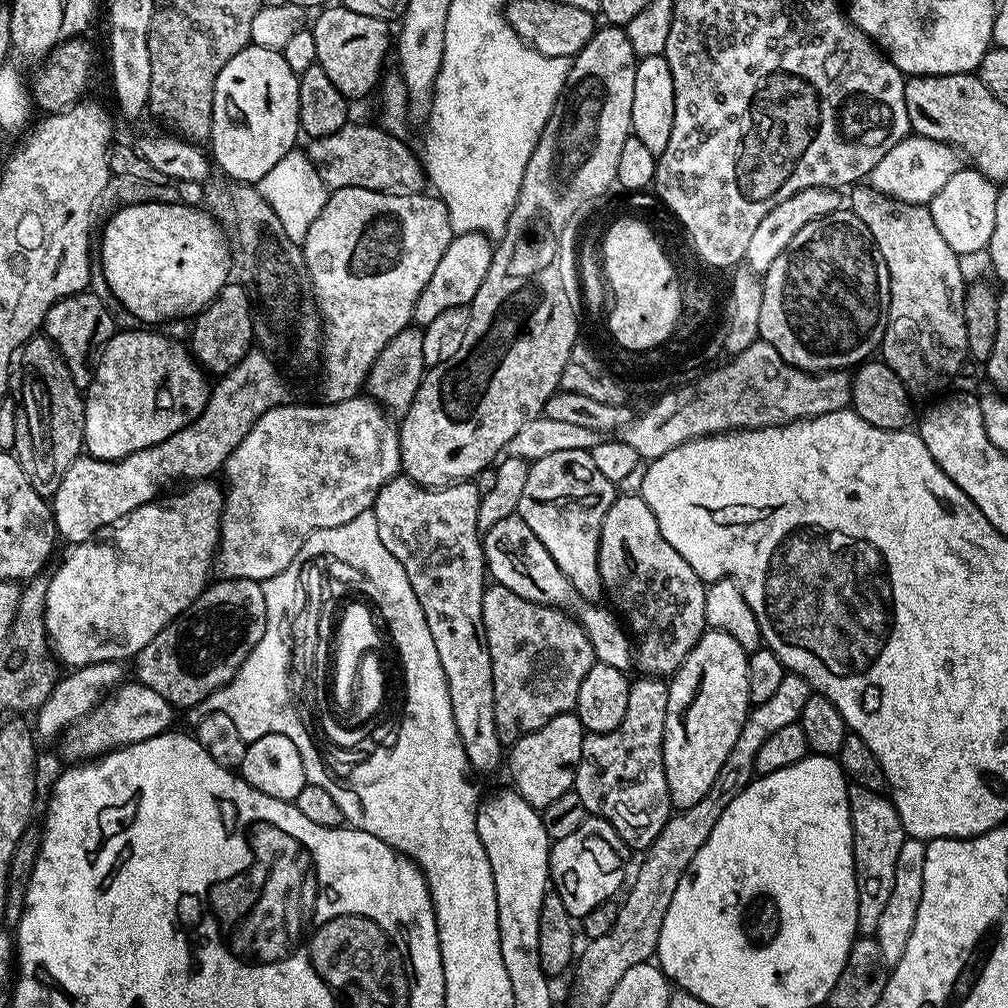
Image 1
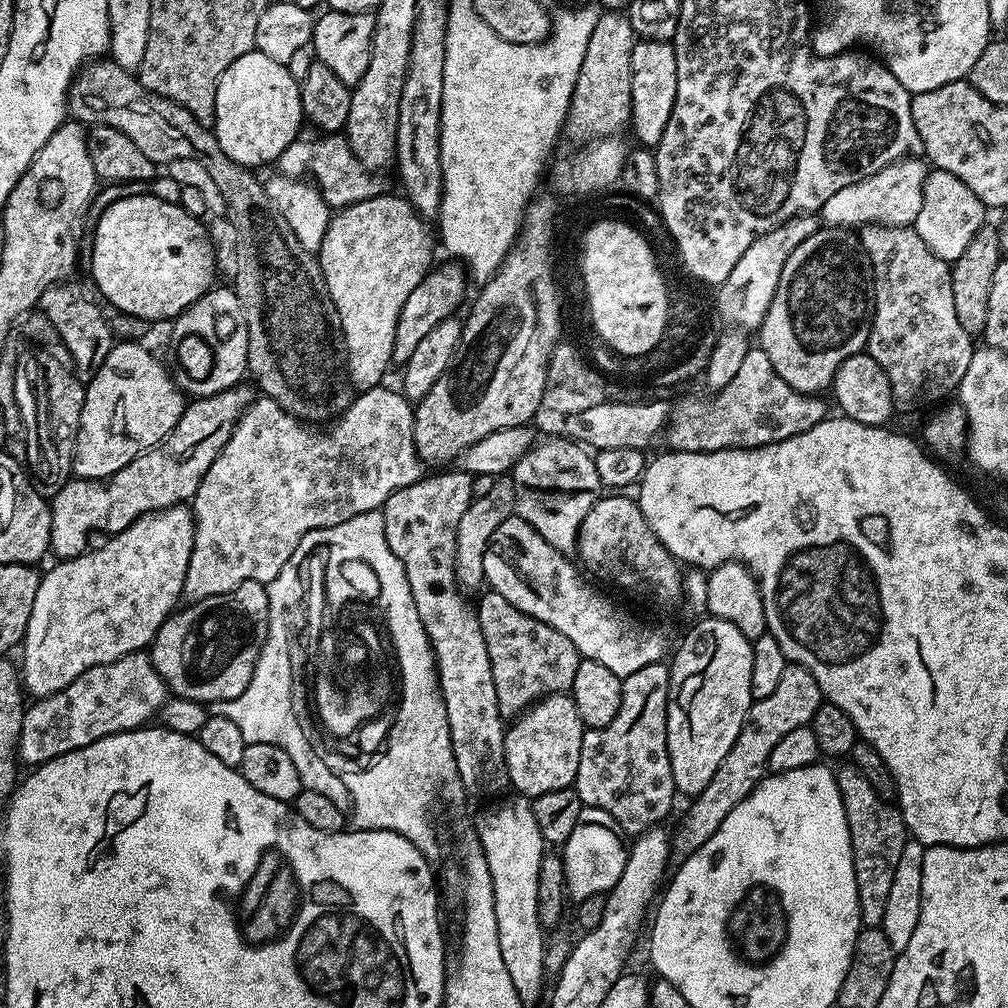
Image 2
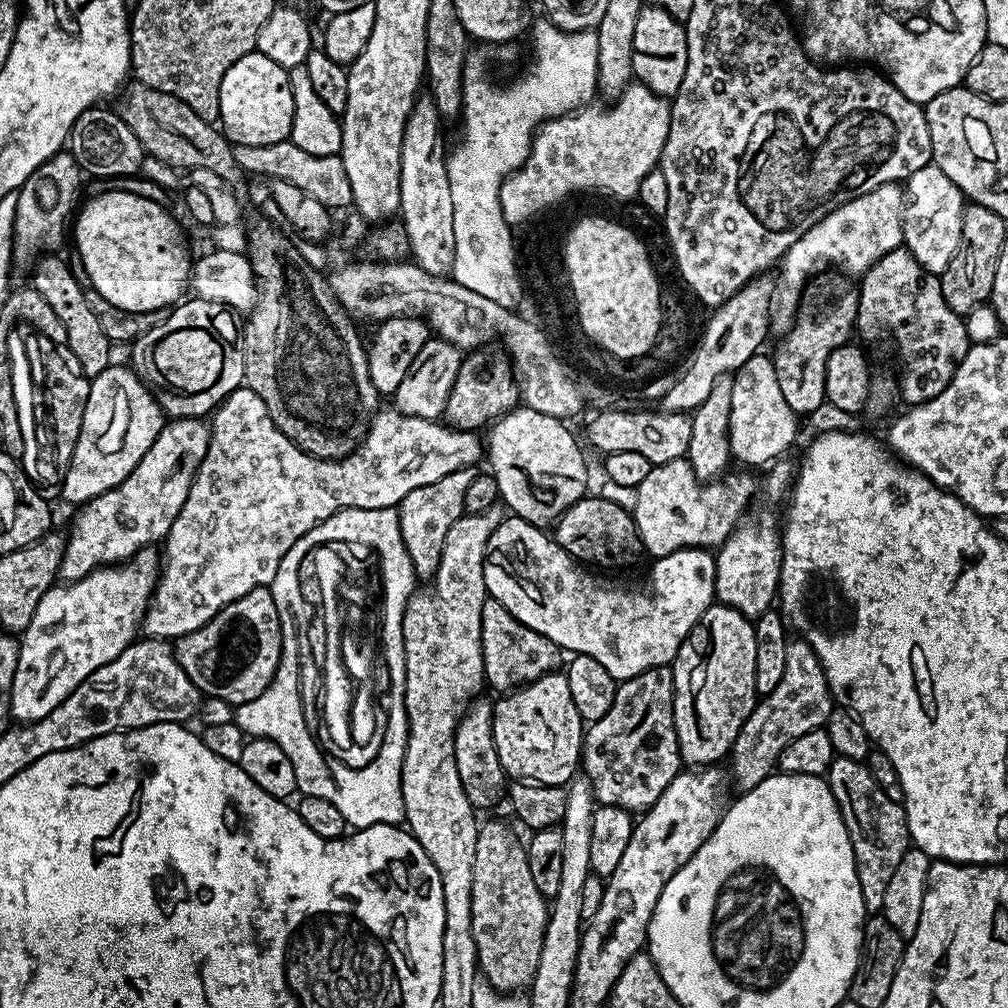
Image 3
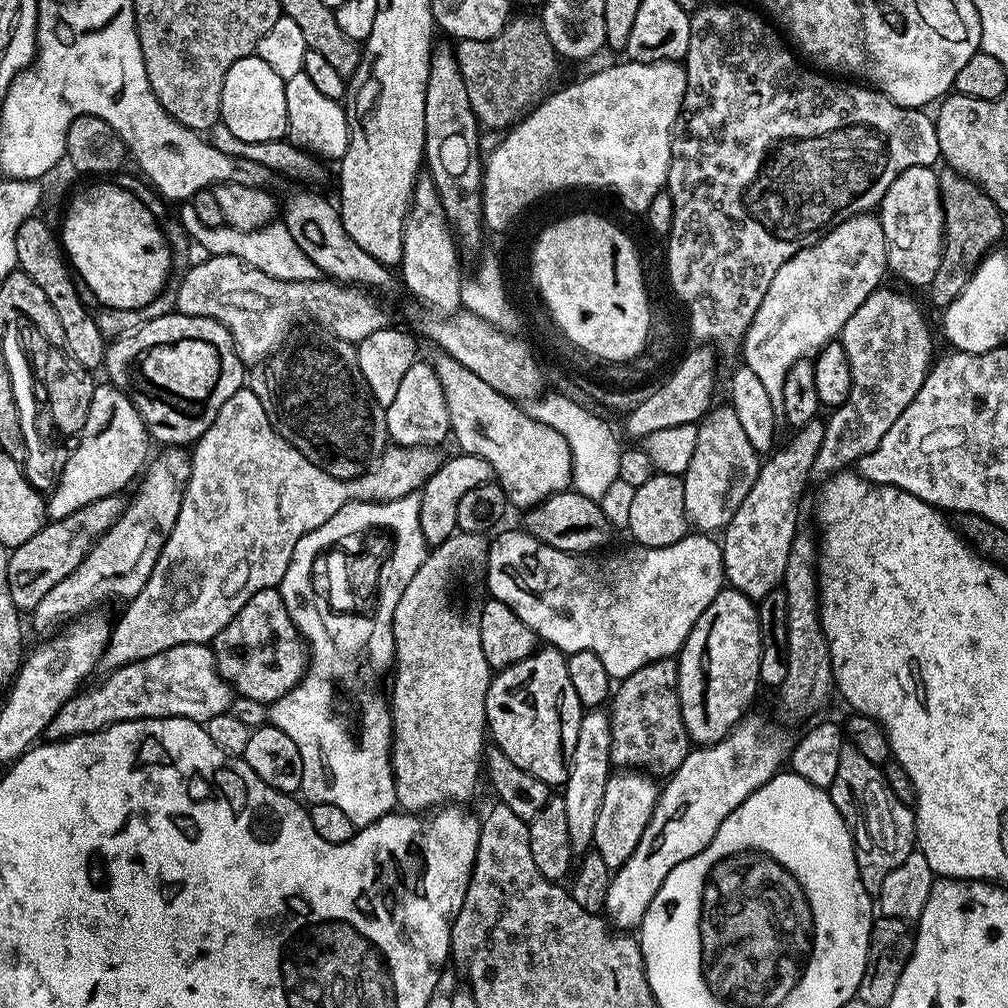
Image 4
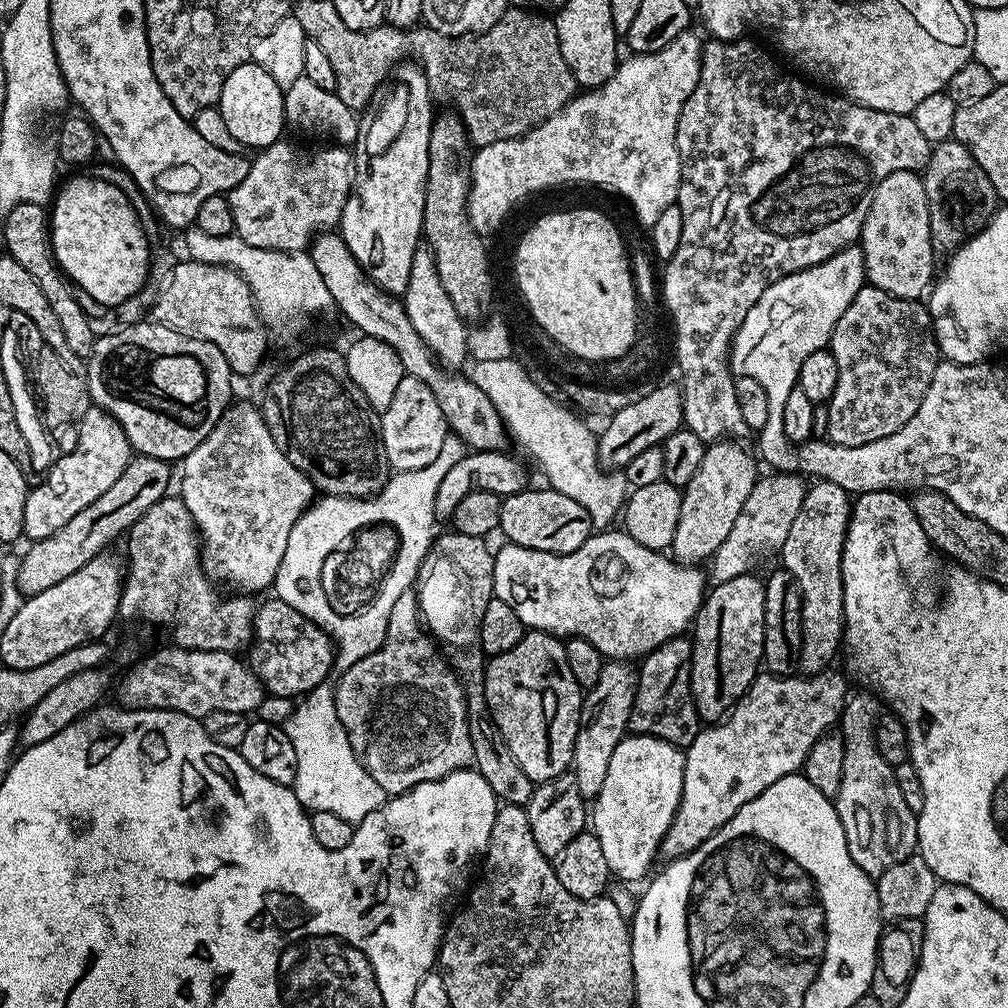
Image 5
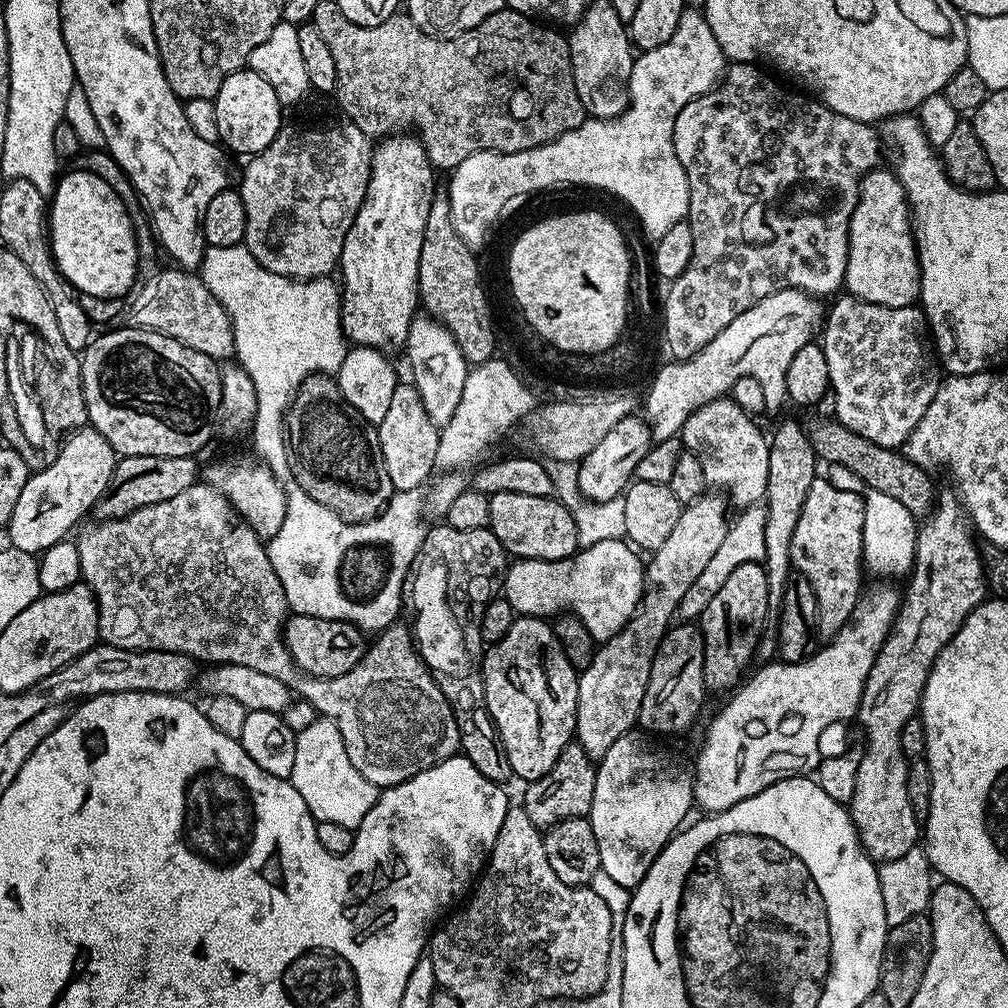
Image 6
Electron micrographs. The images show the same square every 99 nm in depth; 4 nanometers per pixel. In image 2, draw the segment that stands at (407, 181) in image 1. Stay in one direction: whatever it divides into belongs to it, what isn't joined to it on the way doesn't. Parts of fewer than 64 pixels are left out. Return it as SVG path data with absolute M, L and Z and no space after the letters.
M324 134L319 138L321 140L297 138L290 146L286 146L276 163L279 175L310 178L333 210L349 208L351 204L385 195L383 175L368 171L362 166L362 162L358 162L354 150L350 150L347 135Z

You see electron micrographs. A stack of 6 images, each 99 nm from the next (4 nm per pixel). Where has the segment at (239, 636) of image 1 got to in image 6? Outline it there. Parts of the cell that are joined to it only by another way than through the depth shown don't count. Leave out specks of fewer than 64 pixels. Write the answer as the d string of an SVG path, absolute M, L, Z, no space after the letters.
M289 615L284 622L284 644L300 671L327 680L343 678L364 656L366 636L354 624L344 620L327 620L317 616Z

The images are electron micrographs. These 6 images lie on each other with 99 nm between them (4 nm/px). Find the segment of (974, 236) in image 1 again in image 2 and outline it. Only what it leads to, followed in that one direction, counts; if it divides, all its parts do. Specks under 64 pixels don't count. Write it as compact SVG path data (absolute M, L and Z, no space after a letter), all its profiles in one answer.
M932 170L924 183L922 210L918 210L914 227L922 242L926 242L926 246L930 246L930 250L934 250L938 258L954 262L960 257L962 250L970 246L970 238L974 238L979 228L985 227L984 215L984 203L976 197L974 190L970 190L970 186L966 186L966 182L954 178L954 174L949 172Z

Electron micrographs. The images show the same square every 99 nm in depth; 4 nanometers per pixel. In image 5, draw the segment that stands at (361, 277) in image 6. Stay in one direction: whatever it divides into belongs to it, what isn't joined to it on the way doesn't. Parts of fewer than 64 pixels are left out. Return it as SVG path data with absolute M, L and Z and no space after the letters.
M401 62L391 73L390 83L383 89L379 100L375 105L376 113L369 118L368 124L366 120L356 138L352 194L342 210L338 234L346 246L350 246L350 254L354 254L368 279L373 280L383 292L403 294L410 282L410 266L414 262L414 254L422 244L424 191L428 181L434 97L428 88L423 68L415 62Z

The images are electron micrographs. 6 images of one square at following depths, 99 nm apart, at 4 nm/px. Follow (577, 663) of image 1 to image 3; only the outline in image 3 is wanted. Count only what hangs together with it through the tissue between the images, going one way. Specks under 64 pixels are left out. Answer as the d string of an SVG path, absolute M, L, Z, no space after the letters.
M490 598L482 606L482 658L484 679L489 689L497 688L497 693L507 694L519 685L542 678L561 667L560 656L562 650L557 644L518 622L518 618L496 600Z

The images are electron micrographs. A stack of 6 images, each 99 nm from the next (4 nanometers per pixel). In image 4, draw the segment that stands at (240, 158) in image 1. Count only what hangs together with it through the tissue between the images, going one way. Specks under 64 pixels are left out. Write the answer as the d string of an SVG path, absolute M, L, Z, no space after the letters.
M258 55L247 56L226 74L226 82L222 86L221 121L230 128L235 137L244 142L274 142L283 140L288 134L286 118L286 90L284 80L262 62Z

